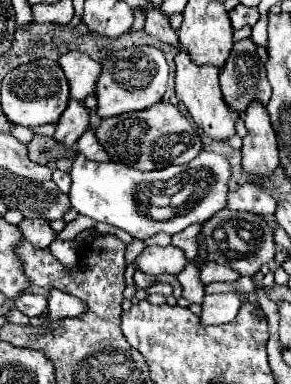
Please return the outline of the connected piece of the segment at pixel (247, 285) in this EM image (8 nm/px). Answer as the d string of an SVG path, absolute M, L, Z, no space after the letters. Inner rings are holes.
M243 276L241 280L237 280L237 282L225 282L225 284L209 284L209 286L205 286L207 288L207 294L215 294L215 292L255 292L257 290L257 286L253 284L253 276Z

